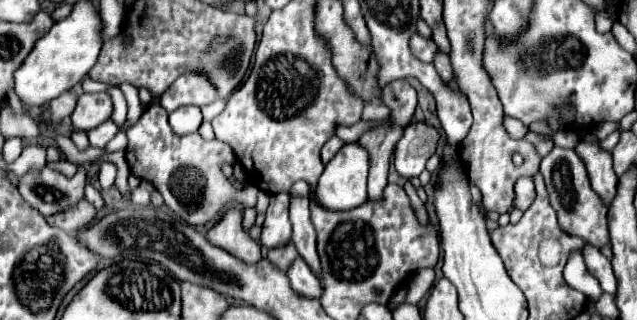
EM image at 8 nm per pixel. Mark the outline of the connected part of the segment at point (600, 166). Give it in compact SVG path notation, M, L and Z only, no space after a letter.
M580 141L574 151L580 155L580 159L588 169L592 189L604 199L604 203L610 203L616 195L616 183L618 183L618 177L612 171L610 151L602 149L598 141Z

